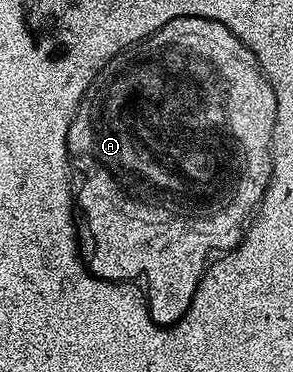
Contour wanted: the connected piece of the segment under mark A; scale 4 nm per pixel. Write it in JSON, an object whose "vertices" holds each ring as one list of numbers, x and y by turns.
{"vertices":[[184,16,184,17,183,17,183,18,175,18,175,19,174,19,174,20,172,20,172,21,171,21,171,22,167,22,167,23,166,23,166,24,165,24,165,25,163,25,163,27,162,27,162,28,161,28,161,29,160,29,160,30,159,30,159,31,157,31,157,32,156,32,156,34,155,34,155,35,153,35,153,36,149,36,149,37,147,37,147,38,146,38,146,40,140,40,140,42,138,42,138,43,137,43,137,44,133,44,133,45,132,45,132,46,130,46,130,47,129,47,129,48,125,48,125,49,123,49,123,51,122,51,122,52,121,52,121,53,119,53,119,55,118,55,118,56,116,56,116,57,115,57,115,58,111,58,111,62,107,62,107,66,103,66,103,70,99,70,99,74,98,74,98,75,97,75,97,76,96,76,96,78,94,78,94,79,93,79,93,81,92,81,92,82,91,82,91,83,90,83,90,84,89,84,89,85,88,85,88,86,87,86,87,90,86,90,86,91,85,91,85,93,84,93,84,94,83,94,83,98,82,98,82,99,81,99,81,101,80,101,80,102,79,102,79,106,78,106,78,107,77,107,77,113,76,113,76,114,75,114,75,118,74,118,74,119,73,119,73,121,72,121,72,122,71,122,71,126,70,126,70,127,69,127,69,158,70,158,70,161,71,161,71,164,72,164,72,167,73,167,73,168,74,168,74,169,75,169,75,172,76,172,76,175,77,175,77,172,78,172,78,174,79,174,79,175,81,175,81,184,80,184,80,180,79,180,79,187,78,187,78,188,77,188,77,189,76,189,76,192,75,192,75,200,76,200,76,203,77,203,77,204,78,204,78,205,79,205,79,212,80,212,80,215,81,215,81,212,82,212,82,214,83,214,83,215,85,215,85,224,86,224,86,226,87,226,87,227,89,227,89,236,90,236,90,238,91,238,91,239,93,239,93,253,91,253,91,254,90,254,90,256,89,256,89,253,88,253,88,256,87,256,87,267,88,267,88,269,89,269,89,271,90,271,90,272,92,272,92,273,93,273,93,275,95,275,95,276,98,276,98,278,100,278,100,280,113,280,113,281,114,281,114,282,115,282,115,283,117,283,117,284,123,284,123,285,130,285,130,286,136,286,136,287,137,287,137,288,138,288,138,289,140,289,140,291,141,291,141,292,142,292,142,293,143,293,143,295,144,295,144,297,145,297,145,299,146,299,146,301,147,301,147,310,148,310,148,311,149,311,149,313,150,313,150,314,151,314,151,318,152,318,152,319,153,319,153,323,154,323,154,325,157,325,157,326,173,326,173,325,176,325,176,323,177,323,177,321,179,321,179,320,183,320,183,319,184,319,184,318,185,318,185,312,186,312,186,310,187,310,187,309,188,309,188,308,190,308,190,307,191,307,191,306,192,306,192,304,191,304,191,298,192,298,192,297,193,297,193,295,194,295,194,294,195,294,195,290,196,290,196,289,197,289,197,287,198,287,198,286,199,286,199,282,200,282,200,281,201,281,201,275,203,275,203,273,204,273,204,272,206,272,206,271,207,271,207,261,208,261,208,260,209,260,209,259,210,259,210,257,212,257,212,256,213,256,213,255,214,255,214,254,225,254,225,253,228,253,228,252,229,252,229,251,230,251,230,250,232,250,232,249,234,249,234,248,236,248,236,247,237,247,237,243,239,243,239,242,240,242,240,241,241,241,241,237,242,237,242,236,244,236,244,234,245,234,245,230,246,230,246,227,247,227,247,225,248,225,248,224,249,224,249,223,250,223,250,220,251,220,251,217,252,217,252,216,253,216,253,215,254,215,254,213,256,213,256,211,257,211,257,209,258,209,258,207,259,207,259,205,260,205,260,202,261,202,261,199,262,199,262,198,264,198,264,197,265,197,265,191,266,191,266,190,267,190,267,186,268,186,268,185,269,185,269,179,270,179,270,178,271,178,271,170,272,170,272,169,273,169,273,131,274,131,274,130,275,130,275,118,276,118,276,117,277,117,277,103,276,103,276,102,275,102,275,90,274,90,274,89,273,89,273,87,272,87,272,86,270,86,270,85,269,85,269,79,268,79,268,78,267,78,267,77,266,77,266,76,265,76,265,75,264,75,264,74,263,74,263,70,262,70,262,69,261,69,261,67,260,67,260,66,259,66,259,62,258,62,258,61,257,61,257,59,256,59,256,58,255,58,255,54,254,54,254,53,253,53,253,51,251,51,251,49,250,49,250,48,248,48,248,46,246,46,246,44,245,44,245,43,243,43,243,41,241,41,241,40,240,40,240,39,239,39,239,38,235,38,235,34,231,34,231,30,227,30,227,26,223,26,223,25,222,25,222,24,220,24,220,23,219,23,219,22,215,22,215,21,214,21,214,20,208,20,208,19,207,19,207,18,195,18,195,17,194,17,194,16]]}

